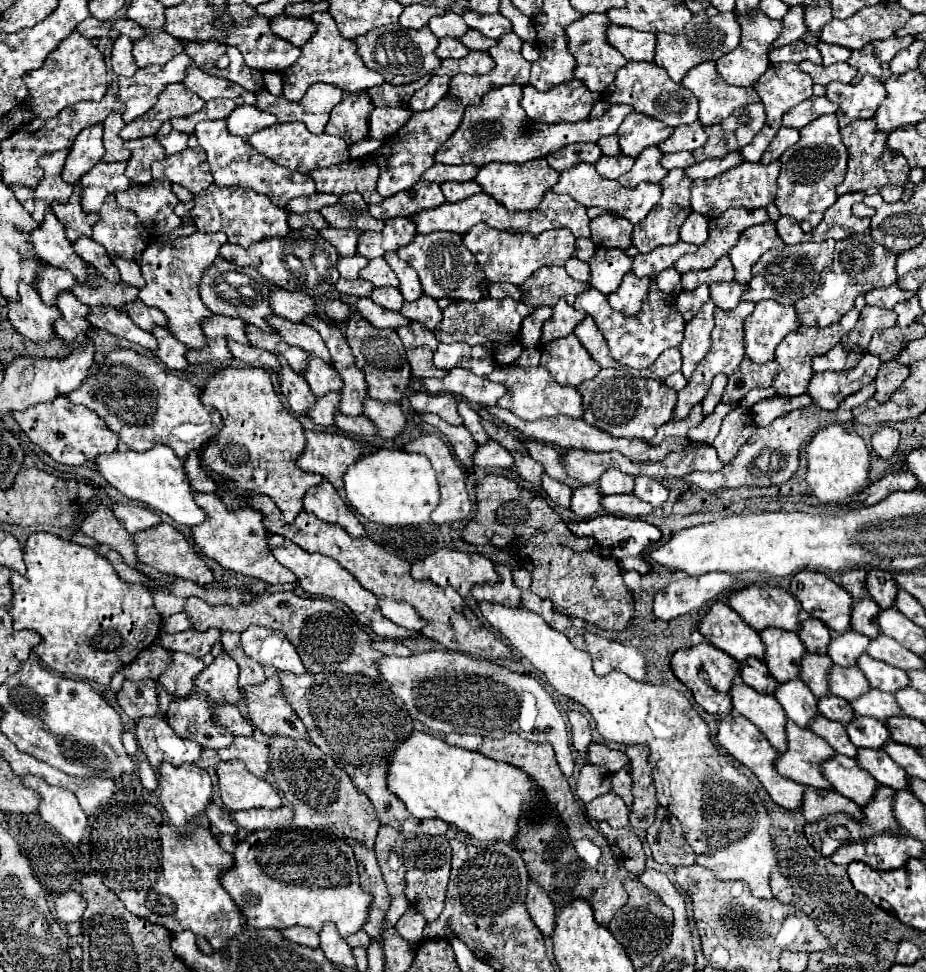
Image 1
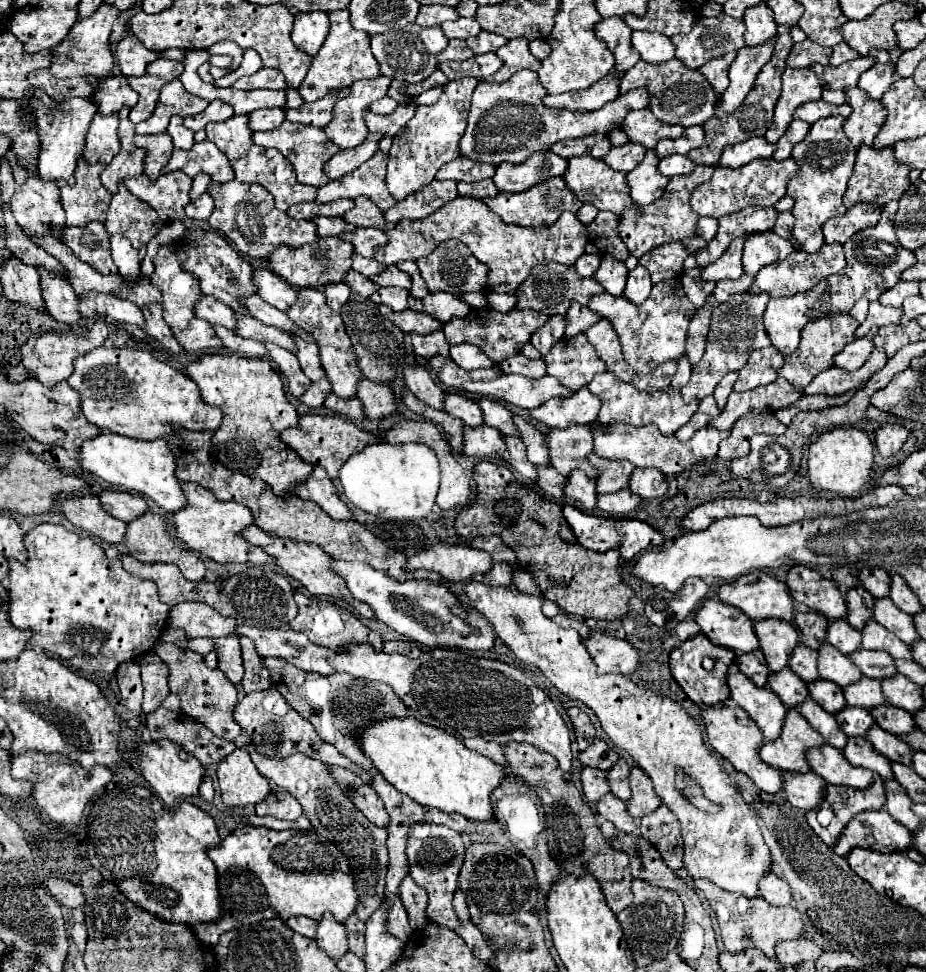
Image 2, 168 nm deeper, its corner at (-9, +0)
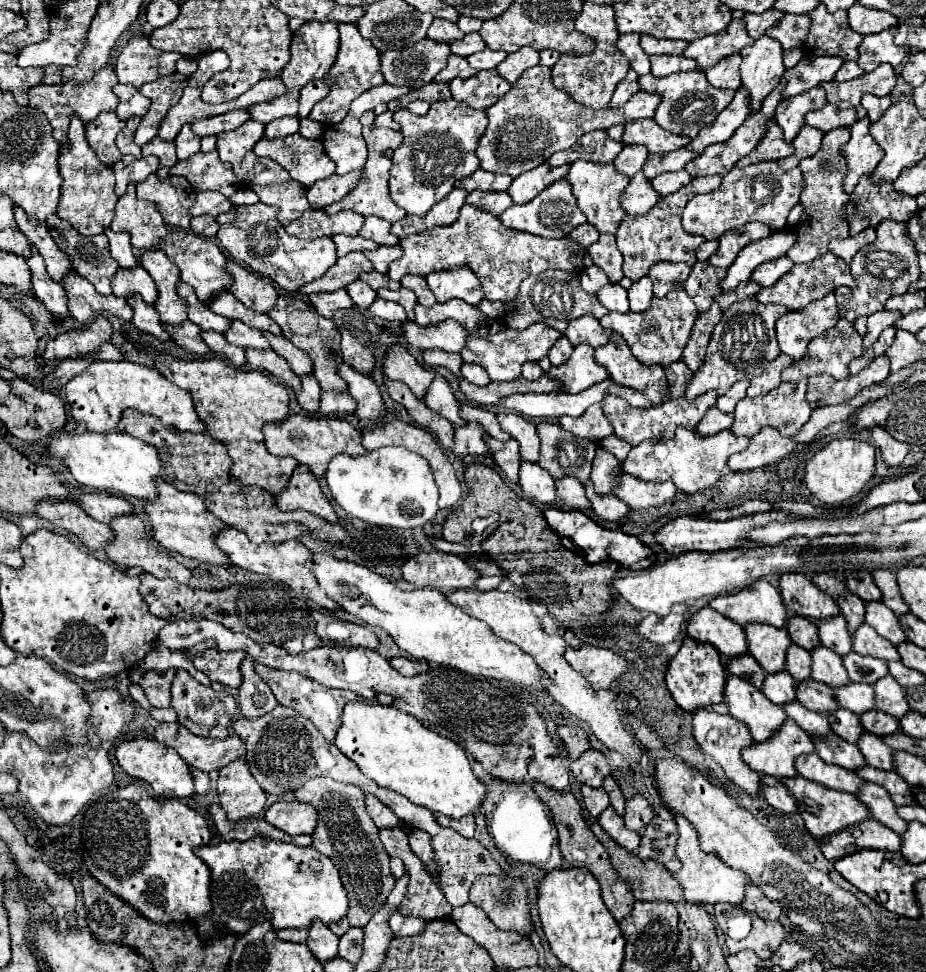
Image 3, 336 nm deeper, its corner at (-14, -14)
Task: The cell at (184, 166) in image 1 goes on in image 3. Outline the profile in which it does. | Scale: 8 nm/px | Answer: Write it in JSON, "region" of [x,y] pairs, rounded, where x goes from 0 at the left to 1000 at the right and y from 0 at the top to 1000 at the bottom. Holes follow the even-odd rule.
{"region":[[[214,156],[205,165],[192,165],[184,173],[186,181],[201,181],[212,195],[233,195],[248,204],[259,195],[259,185],[253,181],[248,169],[235,163],[235,156]]]}

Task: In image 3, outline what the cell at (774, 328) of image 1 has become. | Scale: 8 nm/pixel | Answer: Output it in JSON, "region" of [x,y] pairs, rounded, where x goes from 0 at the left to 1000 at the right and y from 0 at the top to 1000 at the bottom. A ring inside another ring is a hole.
{"region":[[[901,302],[873,313],[866,319],[851,321],[838,331],[838,344],[842,360],[855,366],[860,372],[870,364],[870,356],[877,348],[886,346],[905,331],[905,315]]]}

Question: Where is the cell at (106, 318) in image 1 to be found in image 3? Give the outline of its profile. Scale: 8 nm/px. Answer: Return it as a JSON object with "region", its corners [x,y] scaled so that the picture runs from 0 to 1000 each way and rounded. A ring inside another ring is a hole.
{"region":[[[76,278],[67,286],[67,296],[73,302],[73,321],[89,333],[97,333],[102,325],[108,323],[121,323],[132,329],[140,329],[143,321],[134,307],[127,307],[123,302],[110,305],[104,300],[104,296],[89,284],[84,284],[80,278]]]}

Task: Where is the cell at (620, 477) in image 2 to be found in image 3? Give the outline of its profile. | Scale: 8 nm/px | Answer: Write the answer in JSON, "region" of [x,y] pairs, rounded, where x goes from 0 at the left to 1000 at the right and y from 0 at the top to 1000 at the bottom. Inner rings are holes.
{"region":[[[646,461],[641,475],[639,475],[639,488],[637,488],[637,494],[641,496],[641,502],[646,508],[661,508],[663,506],[663,498],[667,496],[663,492],[665,484],[667,484],[665,469],[654,465],[652,461]]]}

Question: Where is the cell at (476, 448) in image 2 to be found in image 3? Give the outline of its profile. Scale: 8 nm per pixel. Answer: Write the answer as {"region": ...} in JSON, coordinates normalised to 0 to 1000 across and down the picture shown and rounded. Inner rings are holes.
{"region":[[[505,434],[501,438],[490,438],[488,465],[492,469],[529,469],[529,463],[521,453],[523,449],[525,449],[523,440],[516,440],[516,436],[512,434]]]}

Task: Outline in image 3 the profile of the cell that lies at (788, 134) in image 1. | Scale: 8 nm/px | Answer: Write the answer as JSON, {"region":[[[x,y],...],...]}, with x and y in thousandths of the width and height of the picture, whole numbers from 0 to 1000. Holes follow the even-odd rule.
{"region":[[[873,128],[866,130],[864,138],[857,142],[857,160],[862,165],[866,163],[873,163],[873,160],[879,160],[883,154],[886,154],[886,146],[888,146],[888,140],[890,136],[883,134],[883,132],[875,132]]]}

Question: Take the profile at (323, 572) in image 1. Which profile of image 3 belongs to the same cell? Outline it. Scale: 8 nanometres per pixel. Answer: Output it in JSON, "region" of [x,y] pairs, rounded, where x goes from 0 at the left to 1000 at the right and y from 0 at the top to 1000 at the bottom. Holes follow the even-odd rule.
{"region":[[[240,543],[233,553],[231,553],[233,562],[246,572],[248,580],[251,582],[257,582],[257,584],[263,584],[263,586],[270,586],[270,588],[276,588],[276,591],[285,591],[294,597],[302,597],[307,599],[309,603],[313,603],[315,607],[320,609],[335,609],[330,611],[337,619],[346,621],[348,626],[352,628],[363,628],[365,623],[352,613],[352,609],[348,609],[348,605],[343,605],[343,599],[339,597],[339,586],[335,584],[335,566],[324,560],[322,556],[309,556],[309,558],[302,558],[302,560],[274,560],[268,556],[268,551],[263,547],[257,547],[255,543]]]}

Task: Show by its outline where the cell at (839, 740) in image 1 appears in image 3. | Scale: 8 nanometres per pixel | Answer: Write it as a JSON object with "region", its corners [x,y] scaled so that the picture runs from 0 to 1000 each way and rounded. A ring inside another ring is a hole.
{"region":[[[862,720],[851,722],[844,726],[847,733],[851,735],[851,739],[855,739],[866,751],[870,751],[873,755],[886,755],[892,757],[896,753],[896,745],[894,745],[894,737],[888,733],[877,733],[873,728],[868,728]]]}

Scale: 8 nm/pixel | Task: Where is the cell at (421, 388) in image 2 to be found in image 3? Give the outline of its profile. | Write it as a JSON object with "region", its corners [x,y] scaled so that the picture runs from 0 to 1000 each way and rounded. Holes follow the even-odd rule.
{"region":[[[423,354],[419,358],[419,362],[415,364],[413,379],[419,389],[436,393],[451,409],[460,405],[460,399],[471,387],[469,381],[462,381],[456,374],[451,374],[449,368],[432,354]]]}

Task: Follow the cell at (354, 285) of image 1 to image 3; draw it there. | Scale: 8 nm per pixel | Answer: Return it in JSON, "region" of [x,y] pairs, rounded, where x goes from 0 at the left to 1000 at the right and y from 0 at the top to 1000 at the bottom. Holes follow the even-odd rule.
{"region":[[[384,288],[384,290],[376,292],[374,298],[376,298],[380,311],[384,315],[389,315],[389,317],[397,317],[404,311],[404,307],[406,307],[406,300],[397,292],[393,292],[391,288]]]}

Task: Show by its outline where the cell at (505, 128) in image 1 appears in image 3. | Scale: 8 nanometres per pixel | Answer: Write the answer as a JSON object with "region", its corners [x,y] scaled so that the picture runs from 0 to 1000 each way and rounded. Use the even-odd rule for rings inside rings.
{"region":[[[581,66],[566,72],[562,80],[553,86],[553,91],[542,101],[538,101],[533,109],[525,113],[529,128],[518,144],[514,160],[518,163],[523,175],[536,179],[551,179],[557,183],[564,177],[583,171],[598,156],[613,154],[633,136],[657,134],[663,128],[676,128],[678,123],[687,121],[706,121],[711,107],[713,97],[691,93],[670,111],[633,111],[631,107],[620,105],[613,95],[603,93],[596,86],[594,70]]]}

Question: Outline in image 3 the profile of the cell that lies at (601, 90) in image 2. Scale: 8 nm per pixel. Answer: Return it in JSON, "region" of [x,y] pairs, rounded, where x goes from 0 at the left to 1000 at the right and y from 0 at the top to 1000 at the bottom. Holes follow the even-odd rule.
{"region":[[[680,70],[680,72],[678,72],[678,76],[676,76],[676,80],[665,88],[659,109],[672,109],[672,107],[676,107],[676,103],[678,103],[683,97],[687,97],[689,93],[691,93],[689,76]]]}

